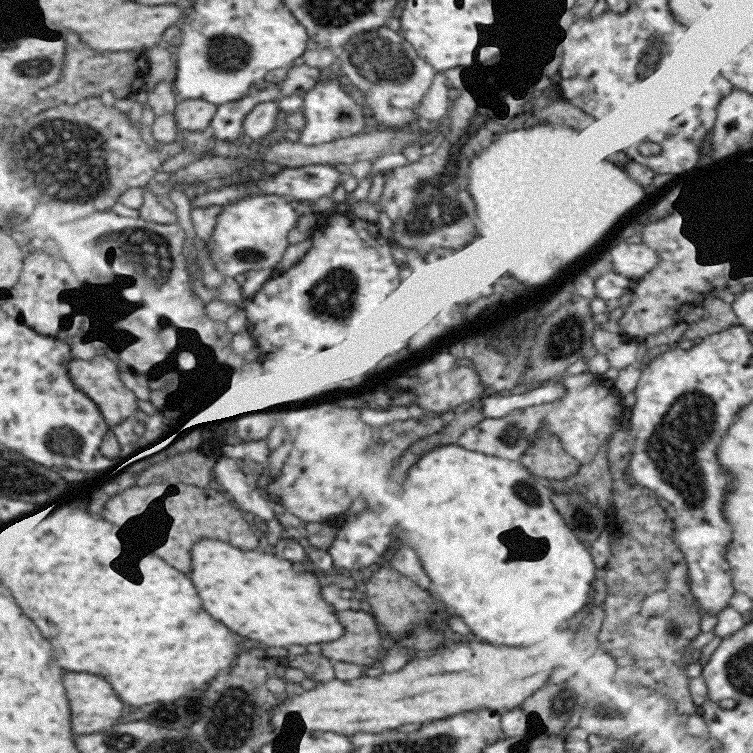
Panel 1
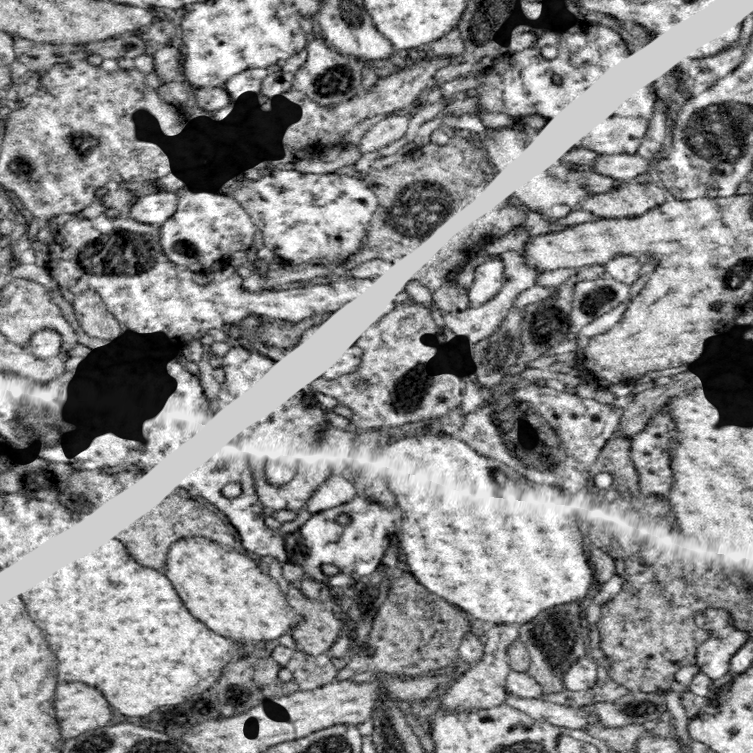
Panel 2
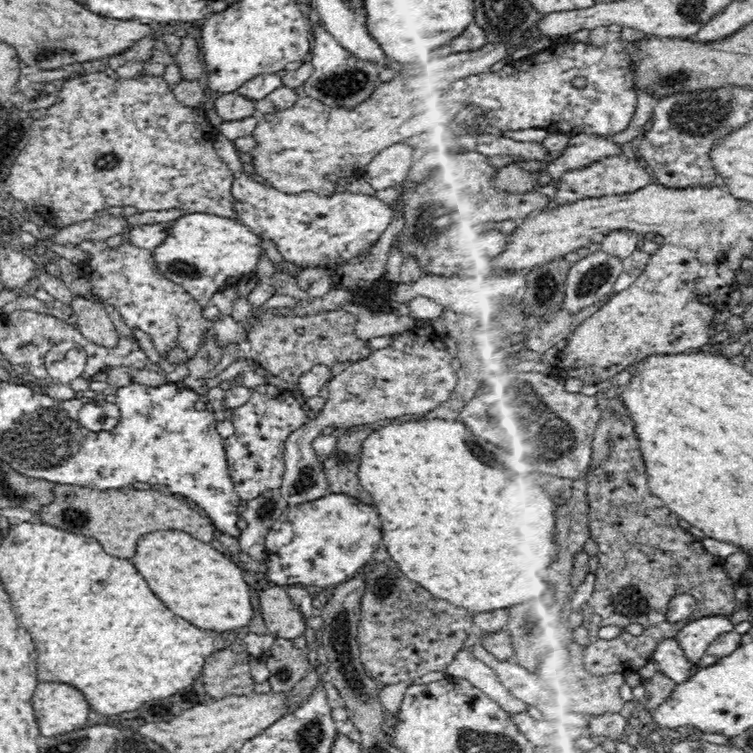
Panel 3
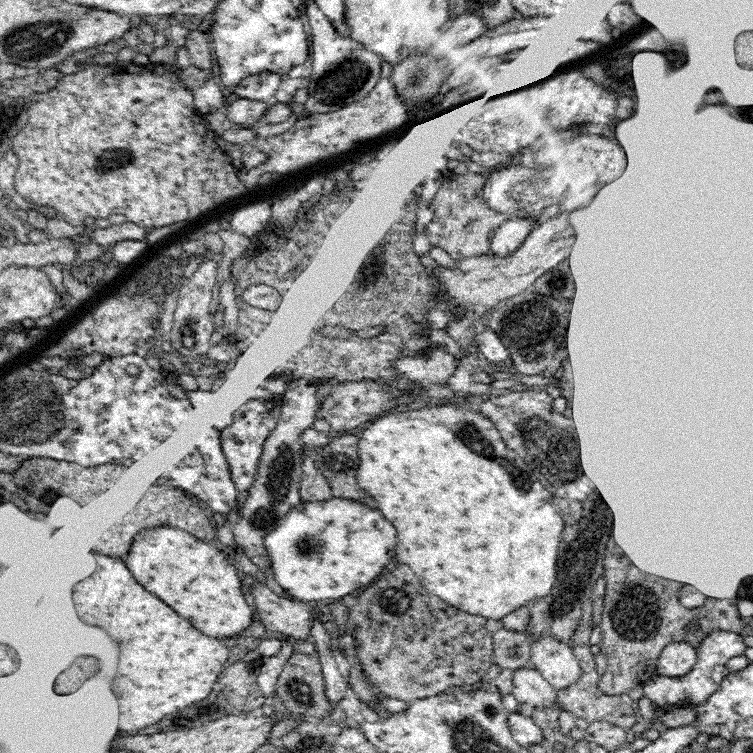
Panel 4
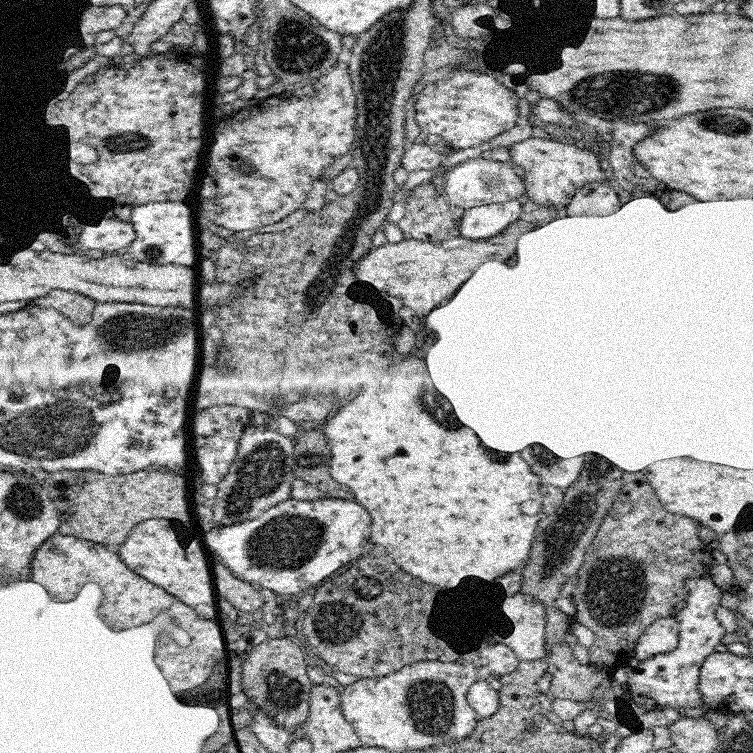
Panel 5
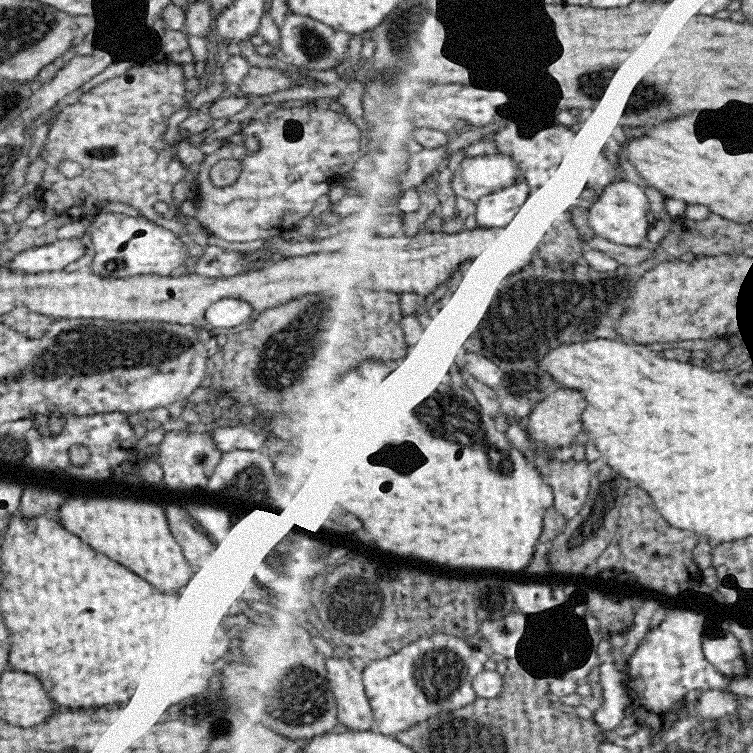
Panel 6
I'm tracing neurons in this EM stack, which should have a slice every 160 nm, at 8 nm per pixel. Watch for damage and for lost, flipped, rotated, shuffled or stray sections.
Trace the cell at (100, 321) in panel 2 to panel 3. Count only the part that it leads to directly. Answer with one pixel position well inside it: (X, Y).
(94, 324)

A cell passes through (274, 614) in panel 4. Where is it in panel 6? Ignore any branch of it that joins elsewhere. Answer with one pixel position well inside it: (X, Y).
(199, 552)

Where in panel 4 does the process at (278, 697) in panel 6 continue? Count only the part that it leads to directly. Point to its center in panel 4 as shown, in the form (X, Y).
(301, 688)

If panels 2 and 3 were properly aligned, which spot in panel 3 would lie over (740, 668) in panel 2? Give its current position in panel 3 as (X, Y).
(722, 649)

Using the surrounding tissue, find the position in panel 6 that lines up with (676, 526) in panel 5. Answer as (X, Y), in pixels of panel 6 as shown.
(675, 543)

